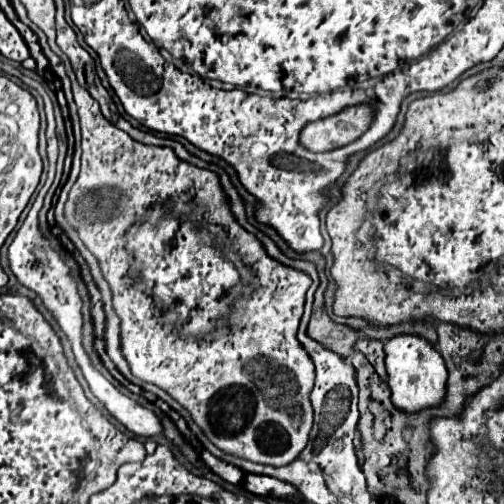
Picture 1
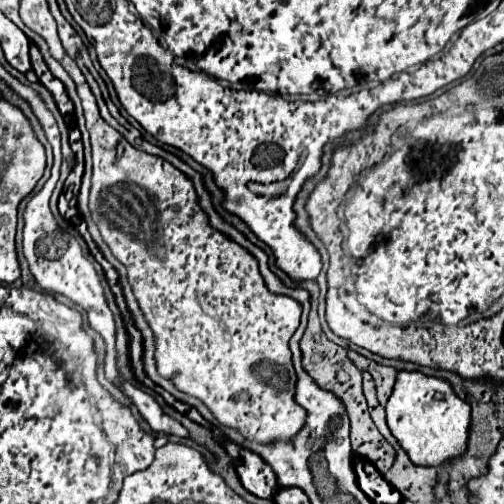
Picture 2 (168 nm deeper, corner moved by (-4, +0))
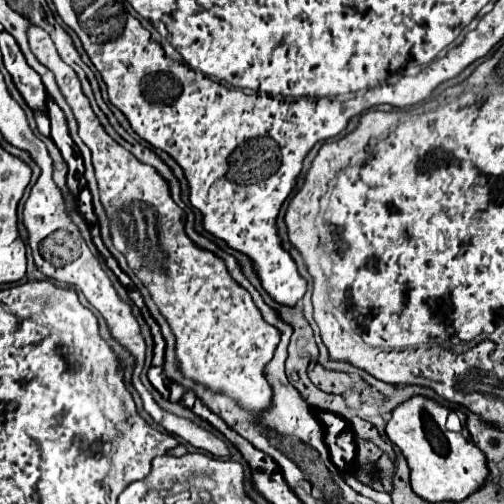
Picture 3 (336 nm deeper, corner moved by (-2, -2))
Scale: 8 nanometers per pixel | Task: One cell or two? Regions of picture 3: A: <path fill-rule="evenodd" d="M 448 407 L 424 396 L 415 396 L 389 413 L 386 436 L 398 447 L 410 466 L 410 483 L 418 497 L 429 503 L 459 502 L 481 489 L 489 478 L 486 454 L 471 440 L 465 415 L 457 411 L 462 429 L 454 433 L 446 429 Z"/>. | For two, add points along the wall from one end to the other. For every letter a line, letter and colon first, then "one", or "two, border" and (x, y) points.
A: one

